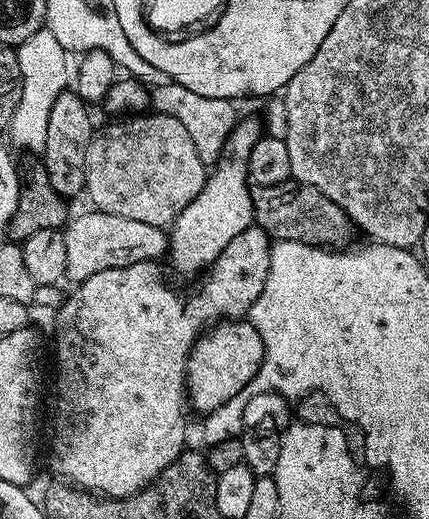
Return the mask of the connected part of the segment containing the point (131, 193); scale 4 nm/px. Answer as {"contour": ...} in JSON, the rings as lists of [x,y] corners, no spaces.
{"contour":[[[155,111],[113,121],[116,121],[113,125],[93,132],[92,142],[86,151],[86,189],[97,210],[141,223],[171,226],[178,214],[196,198],[198,191],[202,191],[206,180],[206,163],[198,155],[198,147],[194,147],[190,131],[186,131],[178,119]]]}

